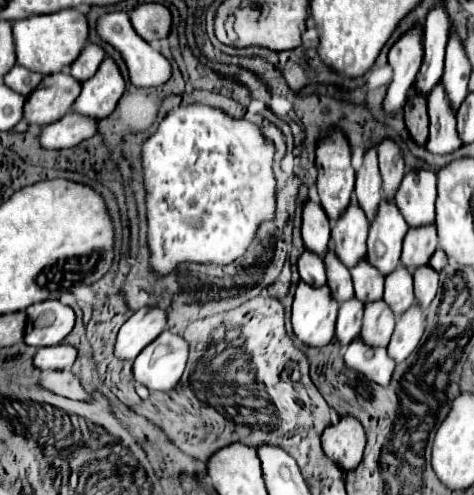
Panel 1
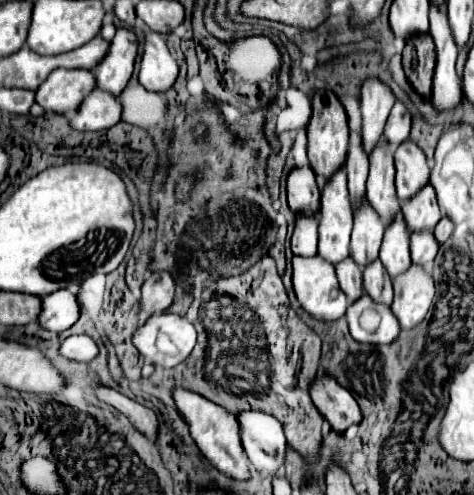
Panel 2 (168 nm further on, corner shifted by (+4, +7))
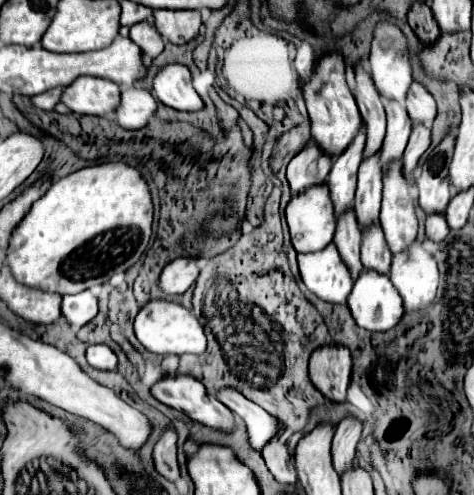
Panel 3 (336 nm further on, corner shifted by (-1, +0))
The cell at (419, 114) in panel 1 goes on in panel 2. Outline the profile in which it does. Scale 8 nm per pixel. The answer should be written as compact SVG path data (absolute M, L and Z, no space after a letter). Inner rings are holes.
M428 32L410 36L404 46L404 72L410 84L422 96L430 96L434 64L436 64L436 56L434 56L432 36Z

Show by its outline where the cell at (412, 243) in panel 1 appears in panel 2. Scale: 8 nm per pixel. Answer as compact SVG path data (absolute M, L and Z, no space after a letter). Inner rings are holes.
M426 184L426 188L422 188L422 192L416 192L416 196L412 196L412 200L408 200L406 204L400 204L400 208L402 208L404 220L412 232L432 230L438 224L438 220L442 218L432 184Z

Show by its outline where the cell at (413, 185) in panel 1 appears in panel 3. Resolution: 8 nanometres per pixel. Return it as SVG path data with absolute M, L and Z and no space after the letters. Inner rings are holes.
M423 125L419 127L413 127L411 131L411 137L409 137L409 143L403 151L403 157L401 157L401 163L403 163L403 175L409 179L413 169L417 169L417 163L419 163L419 157L427 151L431 143L431 131Z

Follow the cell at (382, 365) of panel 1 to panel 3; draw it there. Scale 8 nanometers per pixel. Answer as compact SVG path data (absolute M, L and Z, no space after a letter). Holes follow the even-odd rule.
M363 271L349 295L349 309L355 323L367 331L391 331L403 319L403 301L389 277Z

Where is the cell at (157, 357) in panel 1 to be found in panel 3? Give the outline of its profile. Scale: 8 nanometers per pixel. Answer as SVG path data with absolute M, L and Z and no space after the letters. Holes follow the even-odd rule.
M149 301L145 307L141 307L139 315L135 317L135 335L149 353L157 355L201 355L207 347L203 327L195 319L195 315L171 301Z

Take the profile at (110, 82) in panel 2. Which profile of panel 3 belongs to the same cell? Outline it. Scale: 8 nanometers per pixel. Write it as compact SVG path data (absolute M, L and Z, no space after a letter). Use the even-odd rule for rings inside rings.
M143 21L143 23L133 25L131 31L129 31L129 39L131 39L135 45L139 45L139 49L143 51L141 55L143 55L145 61L155 59L155 57L163 51L163 39L157 35L153 23Z

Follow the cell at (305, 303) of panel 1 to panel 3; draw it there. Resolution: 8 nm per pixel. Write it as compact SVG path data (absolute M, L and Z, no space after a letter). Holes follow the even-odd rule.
M335 243L327 245L323 251L297 255L299 271L305 287L317 295L321 301L331 305L345 305L353 289L347 267L339 259Z

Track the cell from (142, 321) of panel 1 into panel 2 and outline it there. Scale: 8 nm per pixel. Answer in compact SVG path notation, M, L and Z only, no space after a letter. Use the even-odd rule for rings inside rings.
M152 272L142 286L142 298L140 298L142 312L146 316L164 312L172 304L174 292L176 292L176 284L170 272Z

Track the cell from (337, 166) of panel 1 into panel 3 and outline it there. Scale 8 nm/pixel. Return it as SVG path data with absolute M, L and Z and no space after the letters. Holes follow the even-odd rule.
M331 53L317 61L313 77L303 85L303 97L307 103L309 119L311 119L311 137L323 149L325 155L337 157L341 155L349 143L355 139L361 129L361 115L355 105L353 95L345 83L345 63L339 53Z

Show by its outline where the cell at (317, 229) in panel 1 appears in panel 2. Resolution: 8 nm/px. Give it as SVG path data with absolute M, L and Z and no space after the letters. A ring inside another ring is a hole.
M298 166L288 174L288 204L294 212L318 212L320 208L320 190L316 184L314 170Z

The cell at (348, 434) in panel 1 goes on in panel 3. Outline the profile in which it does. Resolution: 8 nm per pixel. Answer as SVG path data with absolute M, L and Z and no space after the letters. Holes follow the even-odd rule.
M321 347L311 355L309 377L317 391L333 403L347 401L351 355L345 347Z

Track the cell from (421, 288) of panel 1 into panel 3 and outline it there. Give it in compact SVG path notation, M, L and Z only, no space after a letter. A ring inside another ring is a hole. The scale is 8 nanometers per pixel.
M429 215L427 217L427 225L425 225L425 237L427 237L427 241L439 245L447 235L449 235L447 221L441 215Z

